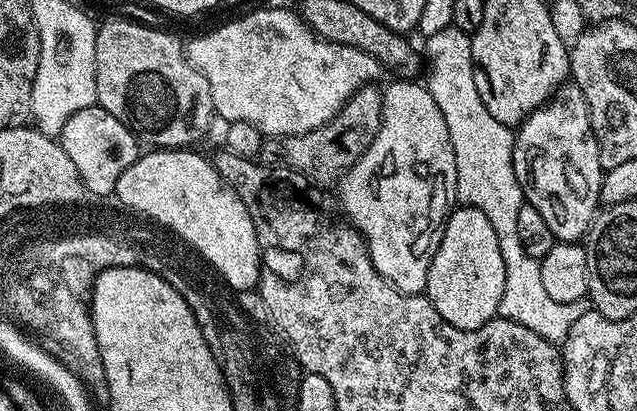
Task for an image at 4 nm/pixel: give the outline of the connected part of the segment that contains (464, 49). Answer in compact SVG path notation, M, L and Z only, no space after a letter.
M451 25L442 28L442 32L434 32L434 36L424 38L422 44L428 49L428 58L432 61L426 85L430 96L434 96L434 104L442 108L442 120L446 120L446 128L454 144L456 201L460 206L473 206L486 212L498 236L502 260L506 260L506 288L502 288L499 317L514 320L532 332L538 332L538 336L562 344L567 340L570 328L574 328L574 320L585 314L590 306L584 300L570 304L550 300L542 284L539 261L526 256L522 240L516 238L518 208L526 205L522 188L514 176L512 153L516 139L513 127L494 120L486 104L482 104L482 96L478 96L478 84L474 84L472 35Z

